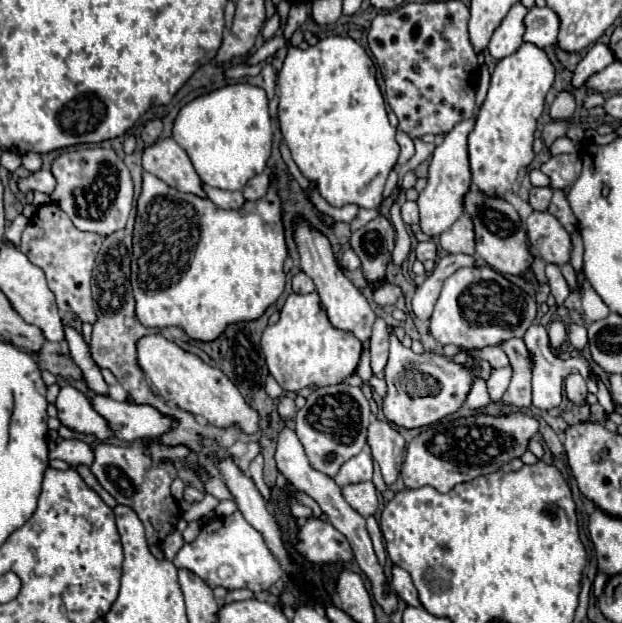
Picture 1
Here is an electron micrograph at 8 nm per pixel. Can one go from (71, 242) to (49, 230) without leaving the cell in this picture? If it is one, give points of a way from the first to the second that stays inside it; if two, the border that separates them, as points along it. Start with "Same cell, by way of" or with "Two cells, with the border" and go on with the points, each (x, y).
Same cell, by way of (59, 240)

